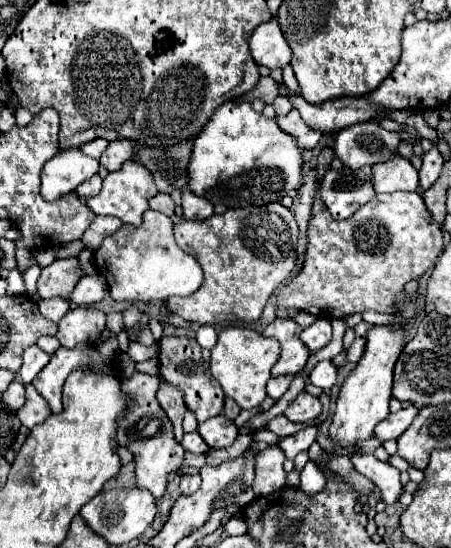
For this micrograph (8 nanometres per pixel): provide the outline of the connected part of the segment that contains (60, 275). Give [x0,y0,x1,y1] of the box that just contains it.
[37,258,83,298]

